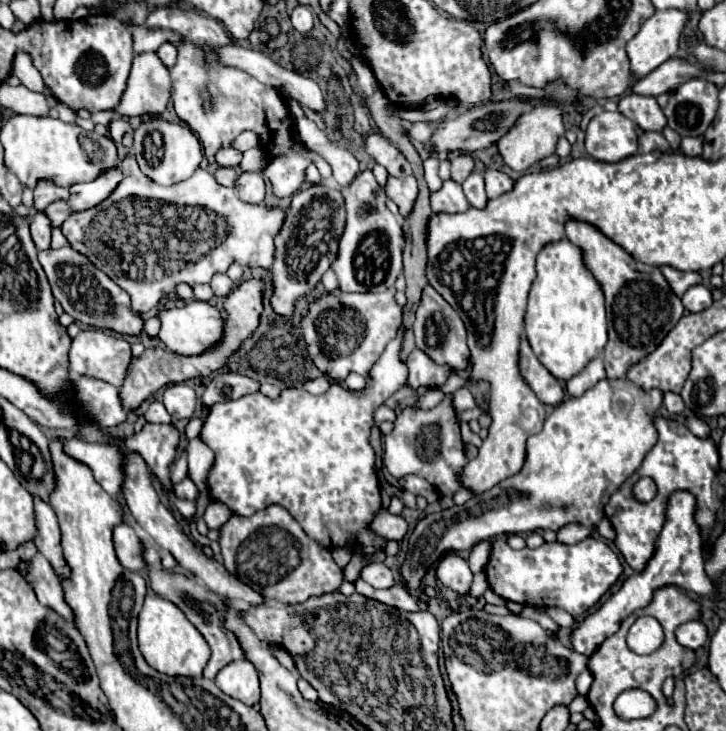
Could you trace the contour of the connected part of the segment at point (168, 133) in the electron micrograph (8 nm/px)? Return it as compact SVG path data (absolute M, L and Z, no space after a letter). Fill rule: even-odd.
M159 117L147 119L135 129L133 151L141 171L159 185L173 185L183 179L189 179L203 159L203 149L199 139L185 123L171 123Z

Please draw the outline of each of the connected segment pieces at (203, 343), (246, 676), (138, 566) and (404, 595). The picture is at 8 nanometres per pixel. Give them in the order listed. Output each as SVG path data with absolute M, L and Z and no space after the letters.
M189 301L183 309L169 309L169 311L159 311L161 319L161 331L159 339L167 345L169 351L177 355L201 355L215 347L223 339L223 317L219 309L211 303L205 301Z
M247 659L231 661L227 667L223 667L217 673L215 683L225 695L243 701L245 705L255 705L259 701L261 689L259 689L257 671L253 669L253 663Z
M127 523L117 525L117 529L113 531L113 543L123 567L131 571L141 571L147 567L143 557L143 543L139 535L133 531L133 527L129 527Z
M357 579L355 581L355 589L357 589L357 593L361 593L361 595L365 595L369 599L375 599L379 603L385 603L389 607L397 607L401 611L411 611L411 613L421 611L419 609L419 601L413 595L409 595L399 583L393 585L391 589L373 589L363 579Z

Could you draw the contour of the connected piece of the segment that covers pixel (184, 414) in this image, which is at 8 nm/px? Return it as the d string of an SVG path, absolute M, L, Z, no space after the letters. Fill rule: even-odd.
M175 383L165 389L163 403L175 421L189 419L197 407L197 395L185 383Z

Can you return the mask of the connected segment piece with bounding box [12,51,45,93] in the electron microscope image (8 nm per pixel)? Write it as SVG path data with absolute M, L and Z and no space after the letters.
M17 51L13 59L13 73L19 77L19 81L31 89L31 91L39 91L43 93L43 77L37 71L37 67L33 65L33 59L25 53L25 51Z

